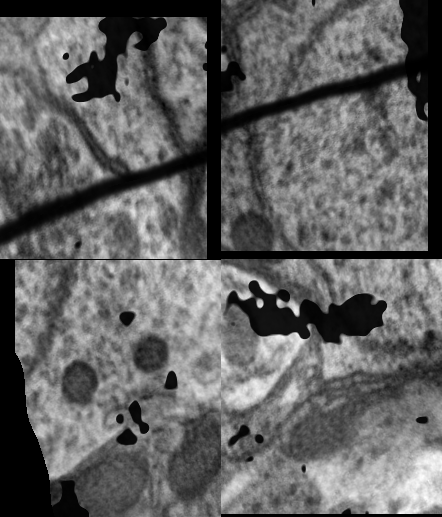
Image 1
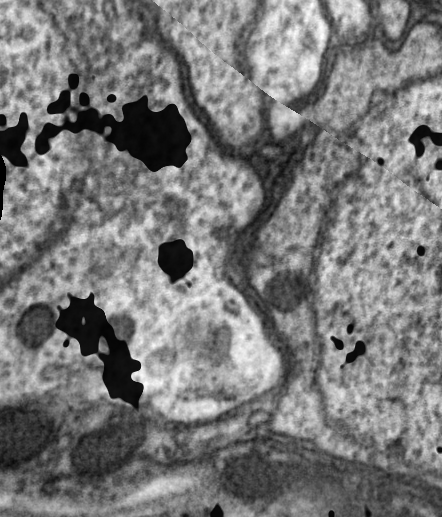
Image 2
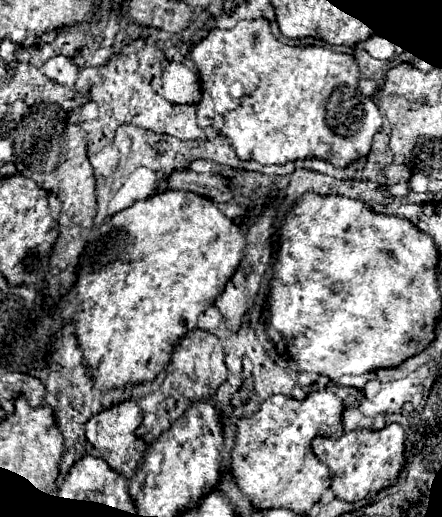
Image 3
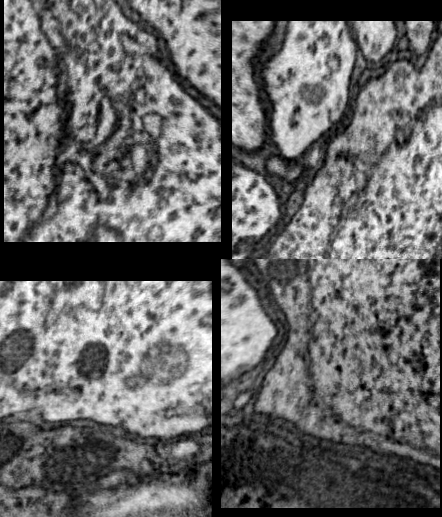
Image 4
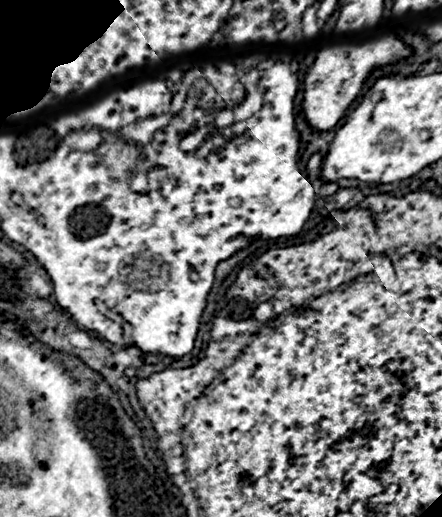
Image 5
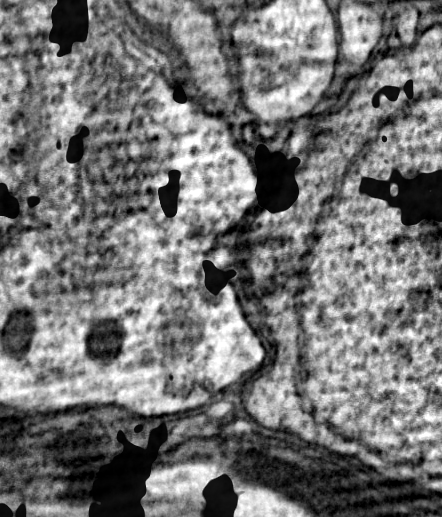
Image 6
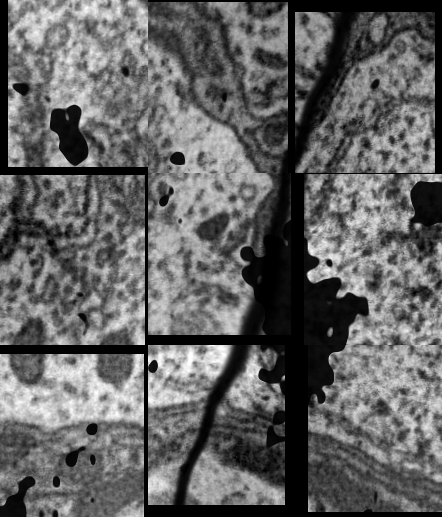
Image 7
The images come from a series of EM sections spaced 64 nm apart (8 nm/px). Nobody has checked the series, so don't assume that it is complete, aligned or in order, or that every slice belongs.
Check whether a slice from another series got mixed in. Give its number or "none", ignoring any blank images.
3

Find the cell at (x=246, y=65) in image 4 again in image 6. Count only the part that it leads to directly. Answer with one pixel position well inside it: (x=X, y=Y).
(x=193, y=30)

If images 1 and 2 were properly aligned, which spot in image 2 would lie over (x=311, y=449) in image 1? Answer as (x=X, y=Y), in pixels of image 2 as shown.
(x=237, y=486)

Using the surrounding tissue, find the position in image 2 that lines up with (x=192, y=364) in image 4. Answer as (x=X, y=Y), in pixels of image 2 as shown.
(x=217, y=346)

